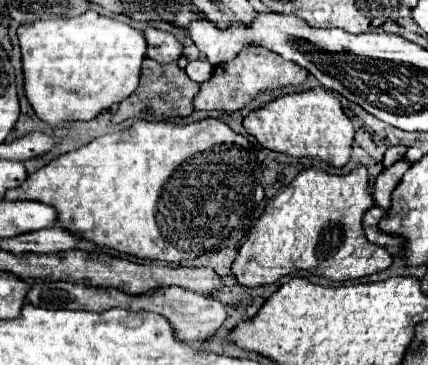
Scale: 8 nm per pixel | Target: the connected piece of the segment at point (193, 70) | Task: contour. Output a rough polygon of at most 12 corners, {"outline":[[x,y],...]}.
{"outline":[[205,57],[189,61],[185,73],[197,83],[213,75],[213,65]]}

